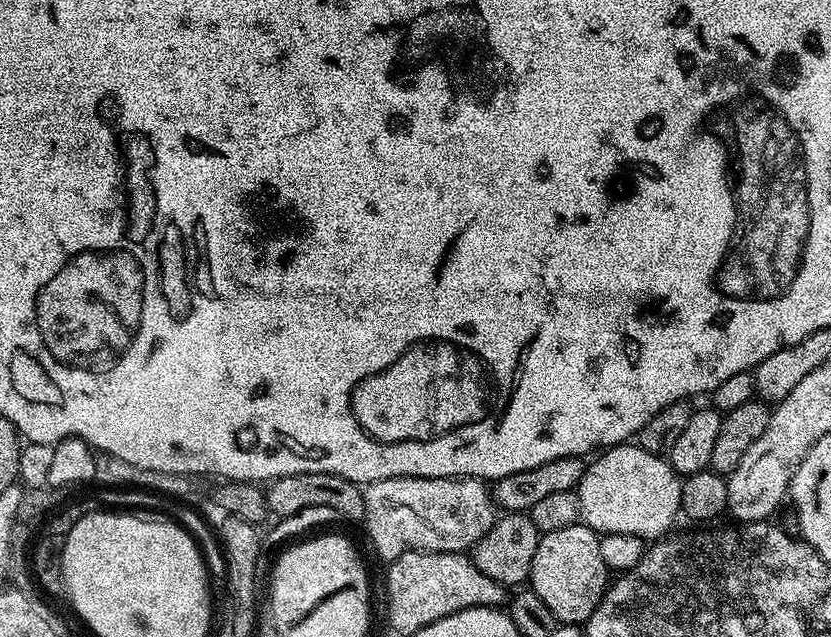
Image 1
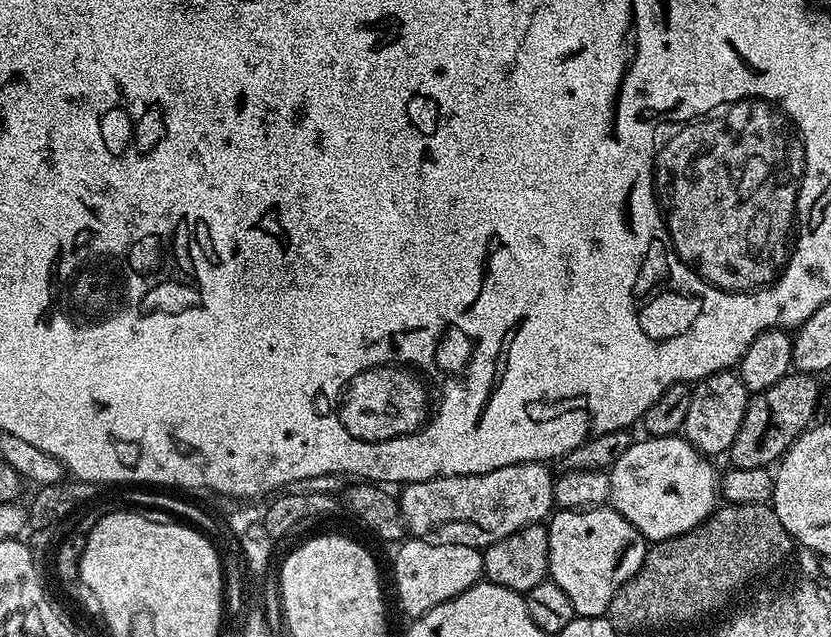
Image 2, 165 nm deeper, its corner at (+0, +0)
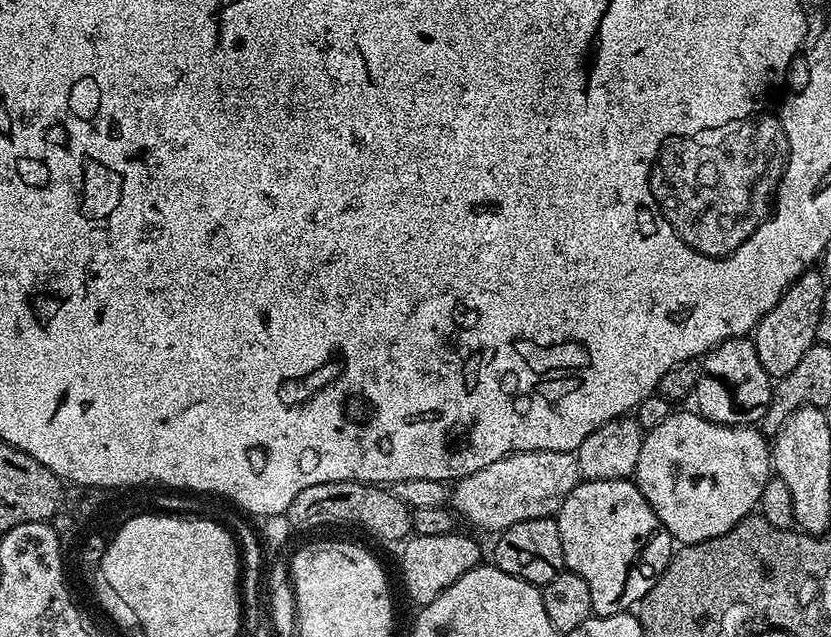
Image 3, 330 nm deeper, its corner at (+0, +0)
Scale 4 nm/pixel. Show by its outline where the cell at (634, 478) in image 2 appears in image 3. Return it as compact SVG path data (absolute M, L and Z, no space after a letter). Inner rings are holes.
M676 410L673 411L671 416L666 418L666 422L661 422L659 426L654 426L654 430L645 432L642 450L638 454L638 466L634 473L634 479L638 490L642 492L646 498L646 502L648 502L654 510L654 514L658 514L662 526L671 534L673 541L679 542L681 545L686 545L693 544L694 542L702 542L706 538L714 538L715 536L726 534L726 530L730 530L735 524L742 522L742 518L753 515L753 513L757 511L760 499L762 498L762 490L772 475L770 444L759 427L715 424L714 422L710 422L706 417L701 416L700 413L695 410L689 410L689 412Z

